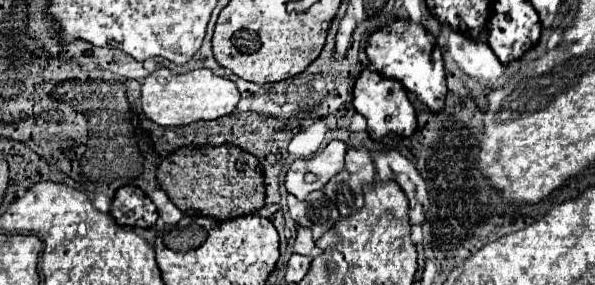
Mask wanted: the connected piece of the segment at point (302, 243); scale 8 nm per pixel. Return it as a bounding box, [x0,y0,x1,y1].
[294,224,322,256]

